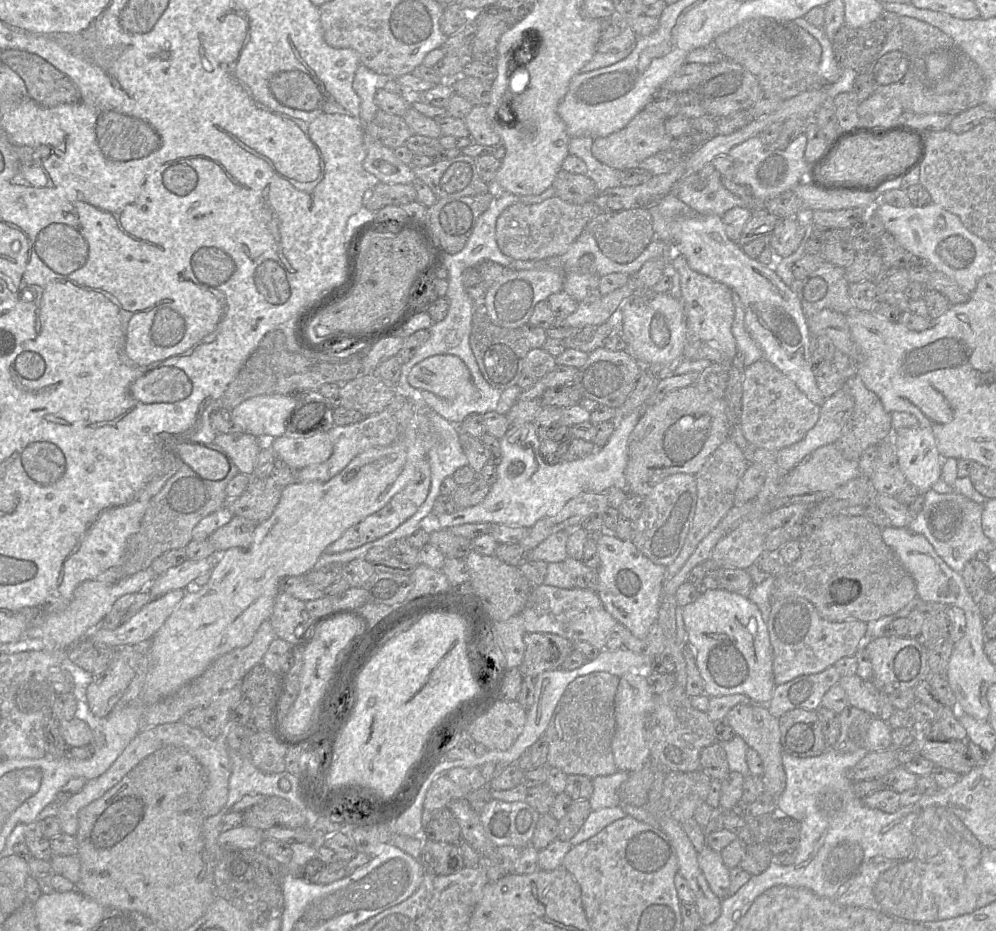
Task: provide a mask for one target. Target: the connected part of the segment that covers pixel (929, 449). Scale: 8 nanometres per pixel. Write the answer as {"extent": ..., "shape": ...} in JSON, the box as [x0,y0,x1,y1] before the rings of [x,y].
{"extent":[890,426,944,494],"shape":[[[921,426],[901,428],[893,431],[890,440],[907,482],[915,485],[922,494],[931,490],[941,479],[944,460],[933,432]]]}

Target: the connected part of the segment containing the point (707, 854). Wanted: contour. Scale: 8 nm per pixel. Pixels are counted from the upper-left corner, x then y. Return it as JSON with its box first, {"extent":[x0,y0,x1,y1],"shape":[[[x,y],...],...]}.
{"extent":[698,846,730,899],"shape":[[[707,846],[699,852],[698,863],[712,892],[720,899],[730,896],[730,870],[723,863],[720,853]]]}

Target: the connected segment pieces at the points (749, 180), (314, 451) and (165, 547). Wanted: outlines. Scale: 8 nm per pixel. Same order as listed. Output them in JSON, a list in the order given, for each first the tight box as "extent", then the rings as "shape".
[{"extent":[711,133,808,201],"shape":[[[802,133],[786,149],[769,150],[760,138],[755,136],[734,146],[726,154],[719,155],[711,164],[722,177],[733,183],[749,186],[756,197],[767,201],[792,190],[798,183],[807,179],[808,163],[804,158],[806,144],[806,135]]]},{"extent":[269,431,333,470],"shape":[[[321,431],[307,437],[290,437],[286,434],[269,439],[277,459],[291,468],[301,470],[307,466],[325,462],[333,452],[328,431]]]},{"extent":[93,459,240,583],"shape":[[[231,459],[228,462],[229,472],[226,477],[212,481],[200,477],[181,460],[177,461],[176,473],[151,498],[138,531],[130,535],[126,541],[119,563],[93,580],[116,583],[122,578],[147,569],[163,553],[172,549],[185,548],[192,540],[194,527],[204,517],[227,504],[226,486],[233,477],[240,473]]]}]

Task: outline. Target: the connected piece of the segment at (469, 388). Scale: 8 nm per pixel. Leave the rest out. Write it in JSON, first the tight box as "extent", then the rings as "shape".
{"extent":[407,355,479,401],"shape":[[[434,355],[422,360],[412,367],[407,380],[412,387],[447,400],[454,400],[458,396],[470,401],[479,399],[468,367],[454,355]]]}

